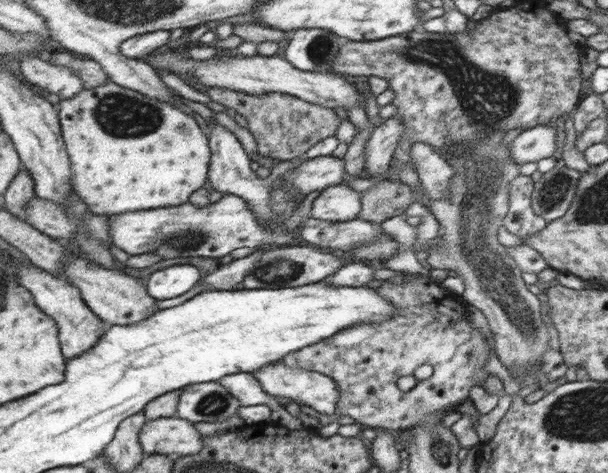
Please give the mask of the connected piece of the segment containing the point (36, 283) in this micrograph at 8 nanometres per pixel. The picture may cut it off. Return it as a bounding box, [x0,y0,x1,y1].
[16,263,108,359]

